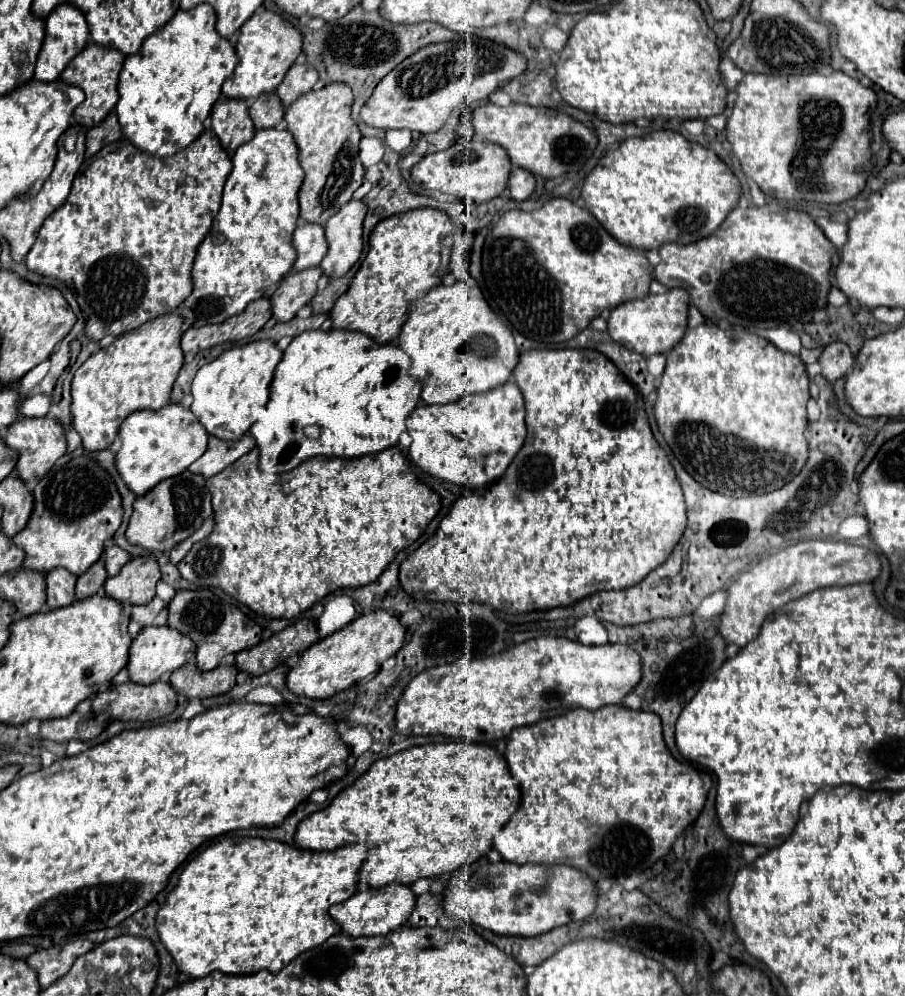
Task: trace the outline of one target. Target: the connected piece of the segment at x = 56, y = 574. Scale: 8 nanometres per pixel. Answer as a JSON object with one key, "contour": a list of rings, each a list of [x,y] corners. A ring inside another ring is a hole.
{"contour":[[[53,569],[53,573],[49,573],[49,577],[45,577],[49,609],[67,607],[69,603],[75,601],[75,597],[73,597],[75,581],[77,581],[77,577],[73,577],[73,573],[65,573],[65,569]]]}

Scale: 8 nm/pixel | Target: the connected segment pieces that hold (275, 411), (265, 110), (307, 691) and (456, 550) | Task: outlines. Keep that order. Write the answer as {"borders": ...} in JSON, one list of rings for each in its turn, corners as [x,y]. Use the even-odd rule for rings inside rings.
{"borders":[[[[345,329],[305,331],[297,335],[283,353],[271,379],[269,403],[257,411],[251,435],[259,449],[261,473],[287,473],[311,457],[361,457],[397,445],[405,431],[407,415],[421,401],[421,385],[409,375],[409,357],[395,345],[377,345],[371,337]],[[305,427],[319,427],[319,437],[305,437]]],[[[275,93],[261,95],[251,101],[249,105],[249,115],[255,123],[257,129],[273,129],[283,121],[283,105]]],[[[381,609],[369,611],[303,651],[297,665],[287,673],[287,689],[309,699],[329,699],[339,691],[355,685],[359,679],[375,673],[385,659],[401,649],[403,641],[405,629],[399,625],[399,617],[393,617]]],[[[529,349],[521,353],[517,367],[513,369],[513,383],[521,389],[525,399],[525,421],[527,421],[527,437],[519,453],[513,457],[505,475],[491,485],[481,497],[479,491],[463,491],[445,519],[439,523],[435,535],[425,541],[417,551],[413,551],[399,567],[399,583],[407,595],[413,593],[437,593],[443,589],[441,597],[463,601],[479,601],[487,603],[493,609],[503,609],[509,615],[529,613],[529,611],[545,611],[553,607],[575,605],[587,595],[593,595],[593,589],[627,589],[637,585],[649,571],[661,565],[673,545],[679,541],[681,531],[685,531],[685,501],[681,493],[681,485],[675,477],[675,471],[665,455],[665,451],[653,439],[651,427],[647,423],[645,409],[641,399],[637,397],[635,387],[619,373],[619,369],[599,351],[593,349]]]]}

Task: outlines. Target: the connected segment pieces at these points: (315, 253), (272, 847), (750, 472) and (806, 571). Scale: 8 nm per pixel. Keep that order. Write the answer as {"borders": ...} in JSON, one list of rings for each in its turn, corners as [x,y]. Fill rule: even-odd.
{"borders":[[[[301,223],[293,233],[293,247],[297,251],[297,261],[293,271],[305,271],[317,267],[325,257],[325,235],[321,225],[307,225]]],[[[257,837],[224,838],[217,841],[217,843],[213,843],[213,845],[209,845],[207,849],[199,851],[183,867],[177,887],[167,895],[163,907],[157,913],[155,929],[159,933],[161,943],[171,953],[175,965],[177,965],[177,971],[185,973],[187,977],[193,977],[193,979],[195,977],[205,977],[211,971],[221,971],[221,973],[227,973],[227,975],[251,975],[251,973],[257,973],[257,971],[265,969],[265,971],[271,971],[271,973],[279,973],[293,957],[297,957],[299,953],[303,953],[311,947],[321,945],[323,941],[327,941],[331,935],[335,935],[339,931],[337,923],[333,923],[327,909],[333,903],[347,901],[357,891],[357,871],[361,867],[361,861],[365,861],[365,857],[367,857],[367,847],[365,845],[345,845],[345,847],[339,847],[337,851],[335,849],[333,851],[303,851],[303,849],[295,849],[295,847],[289,847],[281,841],[271,841],[271,839],[257,839]]],[[[703,323],[687,329],[675,349],[667,353],[653,413],[673,455],[699,485],[729,497],[749,497],[779,489],[803,469],[807,461],[807,441],[803,435],[807,399],[809,377],[799,355],[779,351],[755,333],[725,331],[713,323]]],[[[835,541],[797,543],[761,559],[759,563],[749,567],[749,571],[743,571],[733,579],[733,583],[727,589],[727,603],[721,613],[719,633],[727,645],[745,647],[759,633],[765,617],[781,605],[785,605],[787,601],[799,599],[821,587],[869,583],[879,575],[879,569],[881,565],[875,553],[871,553],[865,547]]]]}

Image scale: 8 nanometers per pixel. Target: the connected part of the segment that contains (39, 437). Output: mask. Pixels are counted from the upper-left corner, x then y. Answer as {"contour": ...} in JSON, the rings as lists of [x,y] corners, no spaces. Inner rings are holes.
{"contour":[[[39,417],[39,419],[21,419],[15,421],[9,429],[7,429],[7,437],[5,437],[5,445],[13,451],[19,451],[17,457],[17,465],[15,465],[15,473],[17,477],[25,483],[25,485],[37,485],[37,481],[53,467],[53,463],[65,455],[67,451],[67,439],[63,435],[61,425],[57,425],[57,421],[53,421],[51,417]]]}

